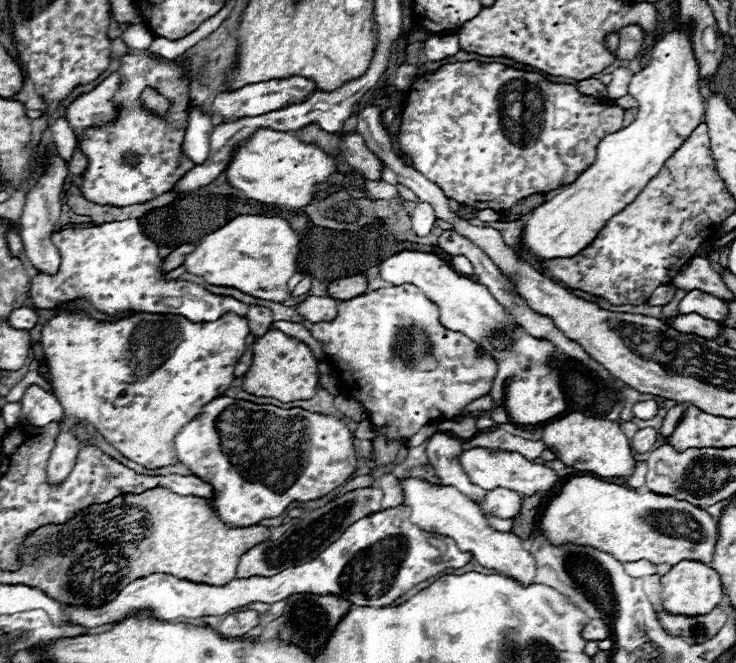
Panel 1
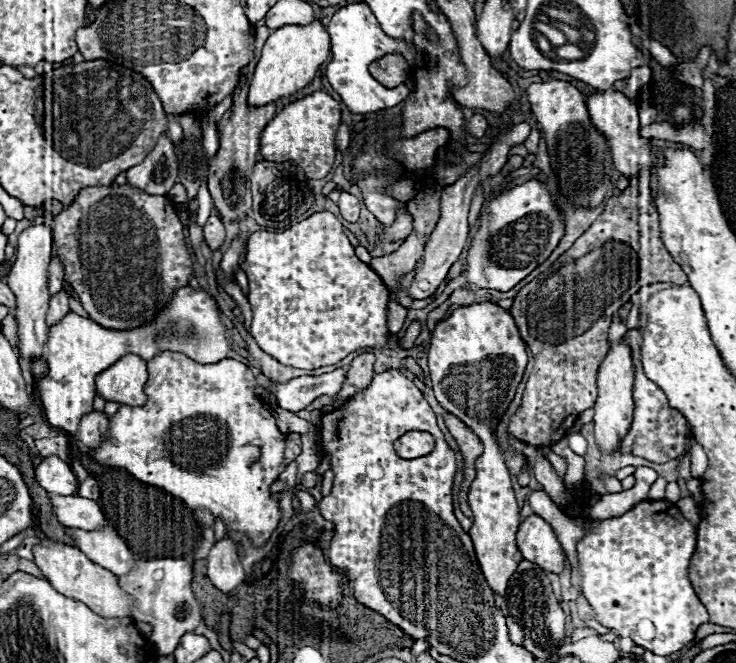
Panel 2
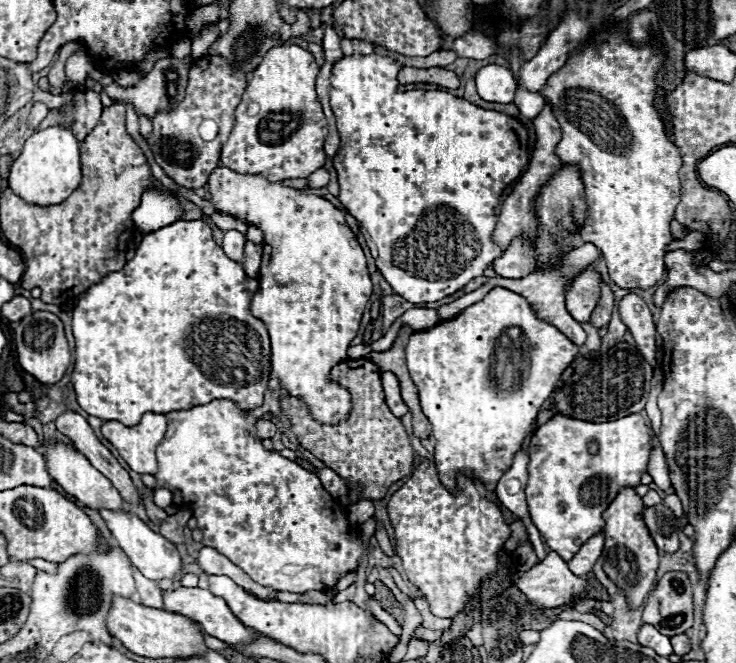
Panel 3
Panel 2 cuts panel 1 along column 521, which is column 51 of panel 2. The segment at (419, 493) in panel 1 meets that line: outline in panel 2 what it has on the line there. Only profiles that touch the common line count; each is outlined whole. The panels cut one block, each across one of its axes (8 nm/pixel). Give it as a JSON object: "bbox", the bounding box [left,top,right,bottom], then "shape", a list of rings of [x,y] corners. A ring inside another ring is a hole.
{"bbox":[32,540,132,618],"shape":[[[48,540],[48,544],[34,546],[32,552],[34,552],[36,566],[52,582],[52,586],[56,586],[56,590],[60,590],[60,594],[84,602],[90,610],[94,610],[96,614],[100,614],[104,618],[130,616],[132,598],[128,598],[128,594],[124,594],[120,590],[120,586],[116,582],[116,576],[110,570],[104,570],[102,566],[96,566],[92,560],[88,560],[74,546],[68,546],[68,544],[56,542],[56,540]]]}

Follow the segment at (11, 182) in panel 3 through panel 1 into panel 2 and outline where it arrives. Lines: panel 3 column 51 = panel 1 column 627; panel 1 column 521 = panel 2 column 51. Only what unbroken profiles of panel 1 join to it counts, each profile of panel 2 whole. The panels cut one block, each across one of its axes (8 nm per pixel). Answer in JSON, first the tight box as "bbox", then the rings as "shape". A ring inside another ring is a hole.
{"bbox":[8,226,52,362],"shape":[[[30,226],[18,236],[16,248],[16,262],[8,274],[8,286],[16,296],[14,318],[18,322],[18,352],[22,358],[34,362],[34,358],[42,356],[44,344],[48,340],[48,326],[46,326],[46,310],[50,302],[48,292],[48,264],[52,260],[52,234],[50,230],[40,226]]]}

